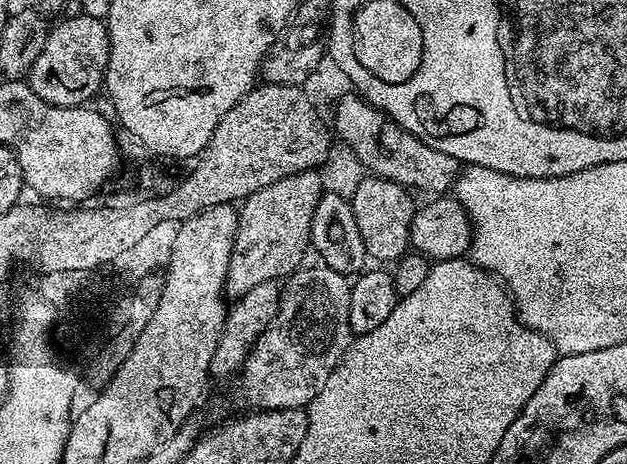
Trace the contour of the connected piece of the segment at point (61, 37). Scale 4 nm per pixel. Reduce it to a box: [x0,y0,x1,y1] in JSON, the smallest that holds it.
[26,16,110,107]

